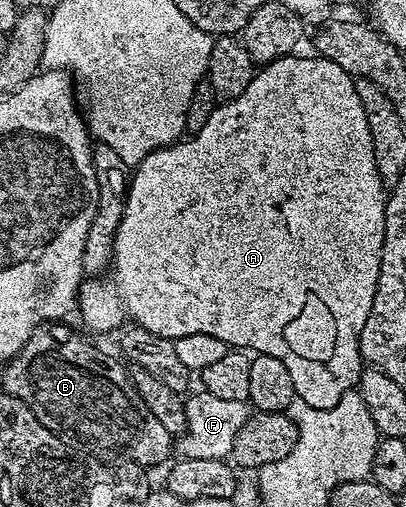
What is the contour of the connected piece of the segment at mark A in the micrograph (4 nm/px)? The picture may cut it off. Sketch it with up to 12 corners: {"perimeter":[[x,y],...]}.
{"perimeter":[[265,64],[128,179],[90,331],[357,388],[388,191],[352,76]]}

